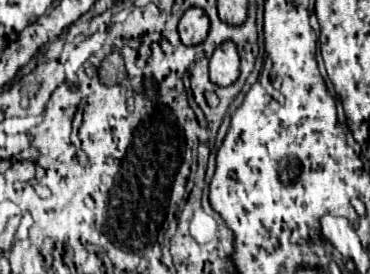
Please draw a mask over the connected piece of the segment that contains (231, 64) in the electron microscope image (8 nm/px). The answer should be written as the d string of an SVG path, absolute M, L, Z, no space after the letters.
M234 42L220 44L210 58L210 80L216 86L230 86L238 78L240 58Z

